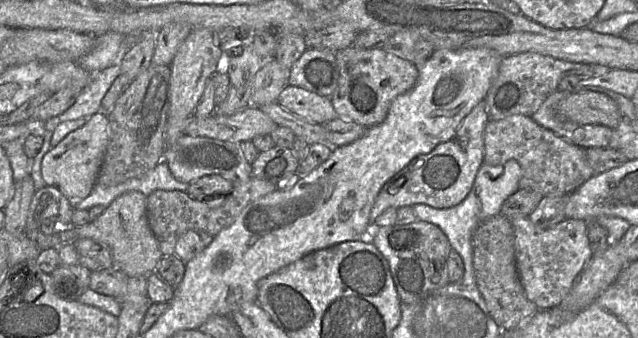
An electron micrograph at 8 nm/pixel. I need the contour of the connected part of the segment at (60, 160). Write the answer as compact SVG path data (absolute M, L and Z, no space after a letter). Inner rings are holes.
M103 113L92 115L79 129L69 133L58 145L51 147L41 163L46 186L57 188L67 199L81 200L95 186L109 140L109 120Z

